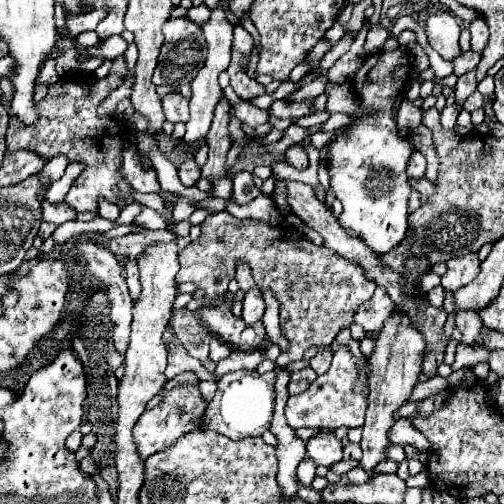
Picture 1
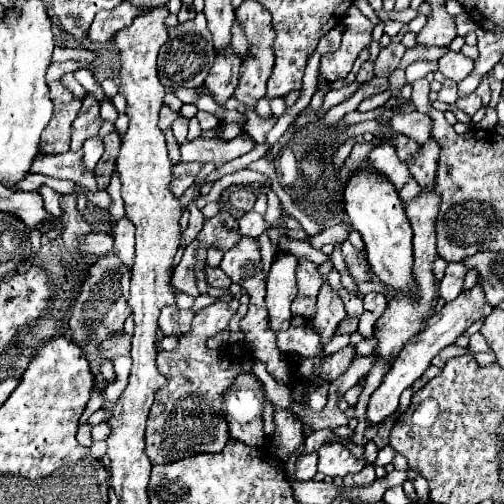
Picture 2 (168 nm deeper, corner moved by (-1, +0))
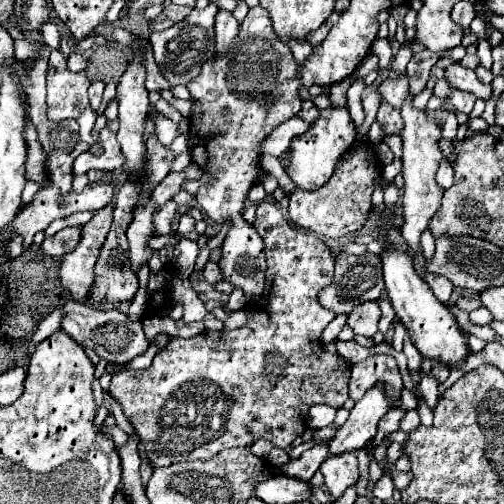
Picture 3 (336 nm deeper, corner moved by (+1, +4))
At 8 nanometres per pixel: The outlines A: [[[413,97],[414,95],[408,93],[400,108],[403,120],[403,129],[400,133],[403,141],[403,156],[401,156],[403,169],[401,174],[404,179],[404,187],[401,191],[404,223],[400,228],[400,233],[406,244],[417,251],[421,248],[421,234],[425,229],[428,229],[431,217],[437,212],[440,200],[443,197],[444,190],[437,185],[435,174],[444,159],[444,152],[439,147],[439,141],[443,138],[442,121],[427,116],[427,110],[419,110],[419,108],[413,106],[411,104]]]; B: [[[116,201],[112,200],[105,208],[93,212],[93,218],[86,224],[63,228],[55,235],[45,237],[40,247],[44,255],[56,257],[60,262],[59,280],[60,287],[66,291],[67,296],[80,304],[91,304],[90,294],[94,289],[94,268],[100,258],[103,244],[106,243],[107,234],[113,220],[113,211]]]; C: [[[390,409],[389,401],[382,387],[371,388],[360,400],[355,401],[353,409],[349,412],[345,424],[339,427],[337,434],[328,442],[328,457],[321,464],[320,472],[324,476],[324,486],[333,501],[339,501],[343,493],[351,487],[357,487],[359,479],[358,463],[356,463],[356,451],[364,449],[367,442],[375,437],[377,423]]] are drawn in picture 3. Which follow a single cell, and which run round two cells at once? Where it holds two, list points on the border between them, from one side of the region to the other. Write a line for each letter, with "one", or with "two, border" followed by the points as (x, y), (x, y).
A: one
B: two, border (80, 226), (79, 238), (75, 246), (57, 258)
C: two, border (355, 451), (344, 451), (341, 454), (328, 455)

